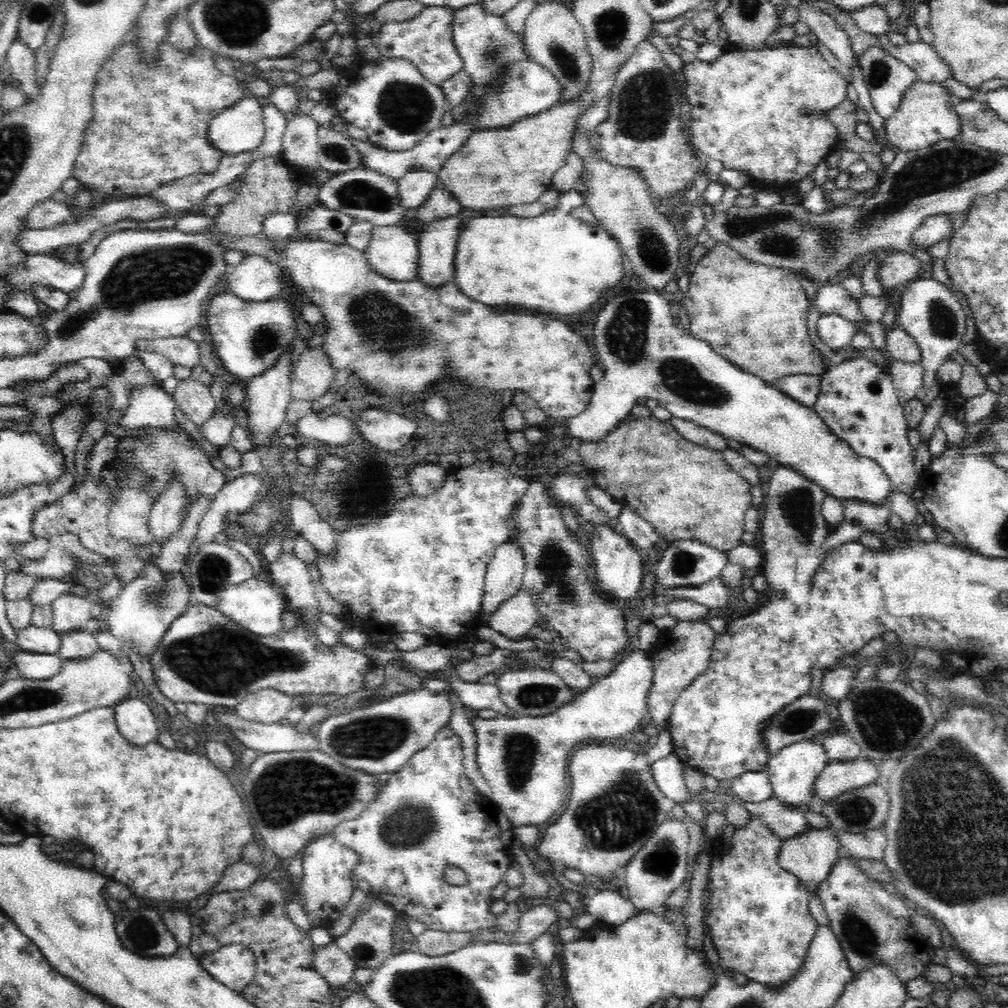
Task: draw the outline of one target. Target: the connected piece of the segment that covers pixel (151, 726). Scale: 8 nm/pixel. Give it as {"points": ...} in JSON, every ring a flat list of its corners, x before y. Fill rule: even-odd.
{"points":[[127,698,116,705,115,710,118,731,129,744,145,746,158,741,160,725,150,704,142,698]]}

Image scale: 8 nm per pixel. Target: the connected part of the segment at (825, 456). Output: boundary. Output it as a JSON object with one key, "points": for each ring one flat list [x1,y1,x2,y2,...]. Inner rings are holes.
{"points":[[622,292,610,298,599,315,594,318,594,342,599,361,604,366,603,378,592,389,591,399,584,412,568,419,568,432,586,442,602,440,616,428,631,410,638,398,657,400,673,417,690,420,704,426,725,439,740,441,744,445,768,453,770,462,790,466,812,479,826,494,844,499,860,499,881,505,894,491,890,477,870,458,856,454,845,440,838,438,832,429,809,406,786,396,775,386,770,386,750,372,746,372,730,359,722,356,706,340,694,337,691,332,674,324,670,304,663,294,652,292]]}

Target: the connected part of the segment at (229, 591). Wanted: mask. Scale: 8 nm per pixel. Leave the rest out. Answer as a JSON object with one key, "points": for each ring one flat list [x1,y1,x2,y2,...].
{"points":[[266,575,260,578,254,576,240,584,227,586,219,595,216,608,243,629,258,633,260,636,270,636,280,632,283,628,283,614,288,610,284,594,272,586]]}

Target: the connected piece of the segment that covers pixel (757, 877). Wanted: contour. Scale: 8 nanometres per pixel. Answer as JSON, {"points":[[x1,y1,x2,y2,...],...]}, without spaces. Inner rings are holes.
{"points":[[751,816,751,821,744,827,735,829,733,834,733,845,727,849,722,845,722,851,716,858,711,858,710,871,709,875,709,891,711,892,711,897,709,898,709,913,707,916,703,916,703,926,707,923,709,930,711,930,711,936,713,936,714,945,717,949,718,962,716,970,719,974,728,975,736,979,736,974,738,971,743,972,748,981,758,981,758,983,764,983,768,987,781,987,784,983,787,983,800,969,804,959,806,958,806,953,812,944,814,935,818,930,819,924,816,923,816,920,812,917,810,911,808,911,808,888,804,883,800,882,795,874,784,870,777,863,777,854,780,850,781,844,783,843,784,838,776,836,769,826,766,826,757,816]]}

